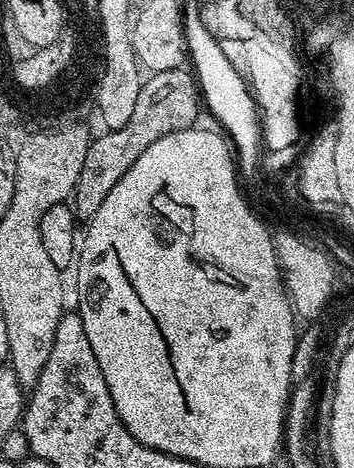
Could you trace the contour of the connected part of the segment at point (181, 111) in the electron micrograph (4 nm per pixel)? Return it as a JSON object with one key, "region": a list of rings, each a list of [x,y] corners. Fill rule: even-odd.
{"region":[[[190,69],[151,74],[142,83],[130,119],[121,128],[103,132],[100,138],[98,135],[85,152],[81,176],[77,176],[77,184],[69,199],[76,219],[90,220],[97,216],[101,204],[105,204],[105,196],[109,196],[109,192],[113,192],[113,184],[117,184],[117,180],[121,180],[121,176],[129,172],[133,164],[137,164],[137,156],[141,156],[141,152],[145,152],[153,140],[161,140],[161,136],[169,136],[169,132],[194,127],[195,118],[200,113],[200,87]]]}

